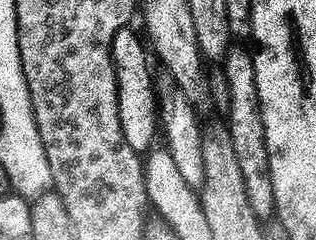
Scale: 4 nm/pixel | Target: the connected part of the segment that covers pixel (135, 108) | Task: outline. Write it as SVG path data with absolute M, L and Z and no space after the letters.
M124 27L113 35L113 43L111 44L119 123L125 137L125 143L129 143L129 147L133 147L136 151L143 151L143 148L150 143L151 136L154 135L155 131L157 133L157 108L153 94L153 79L146 59L149 51L145 46L144 38L140 37L131 30L131 27Z

